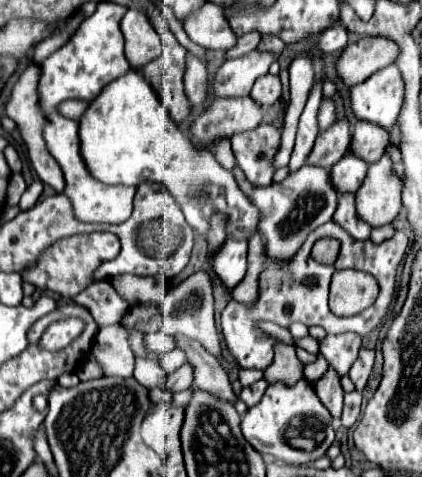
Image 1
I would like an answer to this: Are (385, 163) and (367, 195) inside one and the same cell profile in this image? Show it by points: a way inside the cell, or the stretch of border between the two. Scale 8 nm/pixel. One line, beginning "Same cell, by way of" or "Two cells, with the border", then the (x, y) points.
Same cell, by way of (379, 179)

